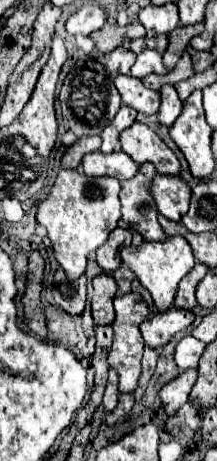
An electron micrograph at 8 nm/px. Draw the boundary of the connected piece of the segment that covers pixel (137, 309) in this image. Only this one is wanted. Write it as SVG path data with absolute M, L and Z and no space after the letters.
M129 292L129 294L119 294L115 298L115 312L117 312L117 318L113 322L115 338L113 338L113 346L111 346L107 360L109 360L109 366L119 372L119 390L135 392L137 380L141 374L141 356L143 356L143 346L145 346L143 336L139 334L139 322L143 322L147 318L149 310L137 292Z

